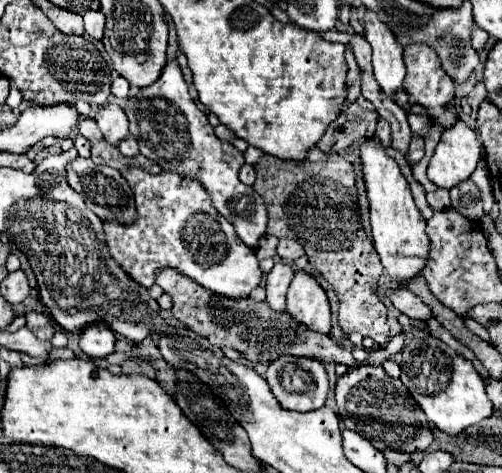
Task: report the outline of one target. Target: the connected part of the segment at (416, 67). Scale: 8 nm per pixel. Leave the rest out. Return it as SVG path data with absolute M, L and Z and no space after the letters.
M411 45L403 51L403 59L407 65L407 77L405 77L405 91L415 97L417 103L425 105L429 109L429 115L437 119L443 127L451 127L457 121L457 113L445 111L445 103L449 103L455 97L455 83L449 81L449 77L443 73L441 63L437 61L437 55L427 45Z

